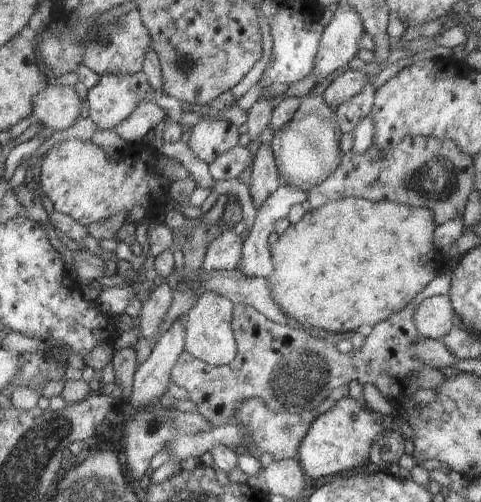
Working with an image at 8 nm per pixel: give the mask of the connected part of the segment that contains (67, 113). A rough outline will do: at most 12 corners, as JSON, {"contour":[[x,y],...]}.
{"contour":[[48,82],[31,98],[41,125],[58,131],[80,118],[73,87]]}

